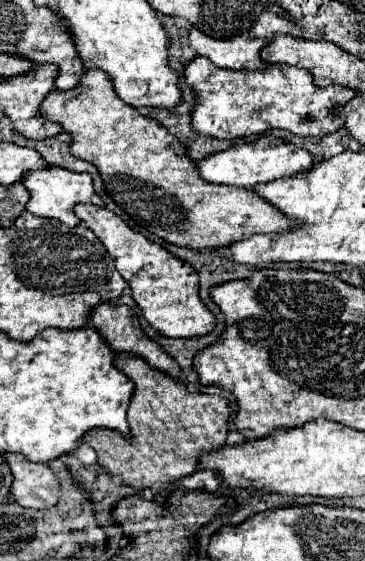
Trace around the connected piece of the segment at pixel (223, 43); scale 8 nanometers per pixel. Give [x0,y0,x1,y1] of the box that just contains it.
[188,28,270,70]

